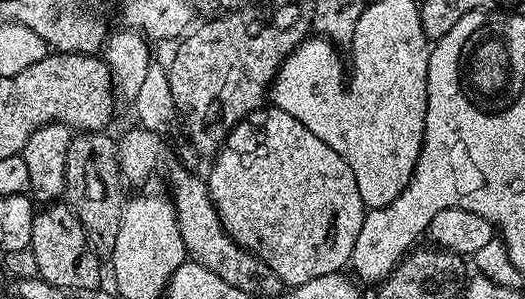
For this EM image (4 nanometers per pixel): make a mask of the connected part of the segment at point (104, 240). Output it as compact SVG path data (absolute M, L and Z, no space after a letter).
M83 131L76 134L67 149L67 162L64 167L64 202L83 223L89 248L102 261L113 256L116 236L122 223L122 213L127 200L123 193L123 178L118 166L116 140L101 131Z

